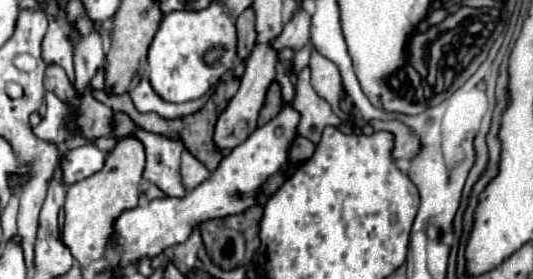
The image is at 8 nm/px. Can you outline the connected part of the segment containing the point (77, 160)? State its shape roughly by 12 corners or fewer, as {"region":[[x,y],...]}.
{"region":[[85,144],[61,154],[67,186],[101,170],[105,152]]}

